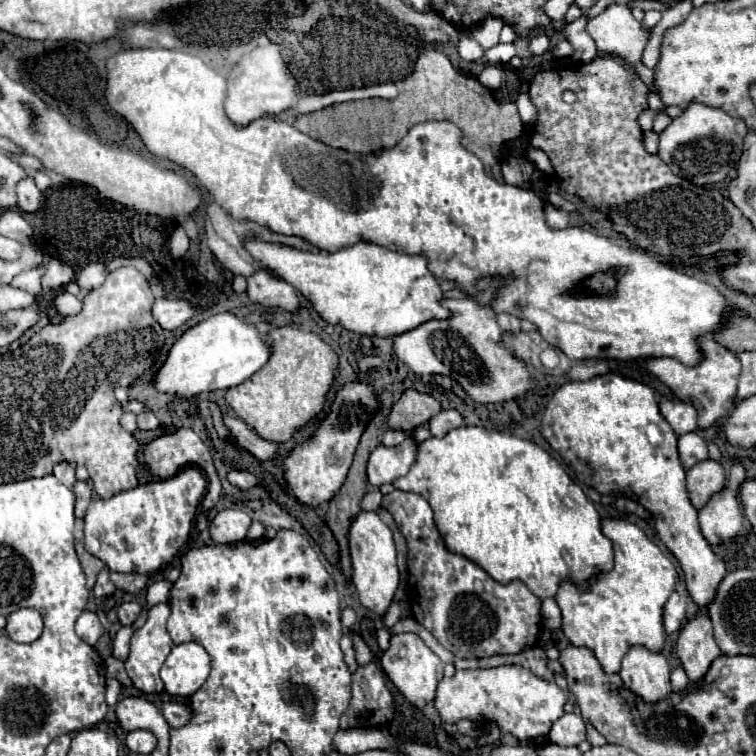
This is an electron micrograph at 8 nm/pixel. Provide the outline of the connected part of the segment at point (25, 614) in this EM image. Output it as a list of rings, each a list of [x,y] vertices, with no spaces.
[[[20,608],[8,616],[6,634],[14,642],[34,642],[42,634],[42,616],[32,608]]]

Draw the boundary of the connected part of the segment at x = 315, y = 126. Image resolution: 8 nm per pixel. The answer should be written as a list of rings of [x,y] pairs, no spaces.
[[[426,50],[418,56],[416,68],[412,76],[402,82],[396,100],[368,98],[334,104],[312,114],[296,116],[294,126],[328,146],[366,154],[398,144],[414,124],[428,120],[448,120],[456,124],[462,130],[462,146],[486,164],[488,174],[490,166],[502,158],[500,146],[524,132],[516,102],[498,102],[494,94],[478,82],[478,78],[454,70],[450,60],[438,50]]]

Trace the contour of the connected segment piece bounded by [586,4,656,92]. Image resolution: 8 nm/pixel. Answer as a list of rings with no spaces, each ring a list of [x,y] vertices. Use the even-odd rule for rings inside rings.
[[[612,4],[612,6],[608,6],[608,8],[604,10],[604,14],[592,18],[592,20],[586,24],[586,30],[588,30],[588,34],[594,38],[594,42],[596,42],[596,46],[598,46],[598,52],[622,58],[630,68],[634,68],[634,70],[638,72],[638,76],[642,78],[642,82],[644,82],[646,86],[650,86],[652,92],[656,92],[654,86],[652,86],[654,74],[642,64],[642,52],[644,52],[646,42],[650,40],[652,30],[646,30],[642,22],[634,20],[632,10],[630,10],[626,4]]]

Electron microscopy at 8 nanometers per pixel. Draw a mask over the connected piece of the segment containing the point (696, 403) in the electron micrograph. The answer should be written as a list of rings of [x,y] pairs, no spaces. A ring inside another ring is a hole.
[[[704,336],[700,340],[700,350],[704,360],[698,366],[684,366],[672,358],[650,358],[644,360],[646,370],[658,376],[678,398],[688,398],[688,402],[698,412],[698,426],[708,428],[724,414],[730,414],[736,406],[736,390],[738,390],[738,376],[740,376],[740,360],[734,352],[720,346],[714,338]]]

